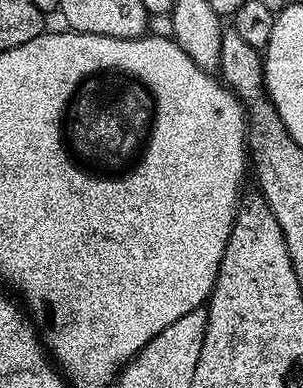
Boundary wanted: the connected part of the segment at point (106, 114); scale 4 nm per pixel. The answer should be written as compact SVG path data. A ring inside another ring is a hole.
M93 67L93 71L85 71L85 75L73 83L73 91L69 91L65 103L61 103L61 115L57 115L57 143L61 143L61 155L65 155L85 179L97 179L97 183L125 183L125 179L133 179L133 175L145 167L145 159L149 159L151 147L145 142L157 141L160 108L157 91L153 91L153 83L149 83L145 75L129 71L129 67Z

